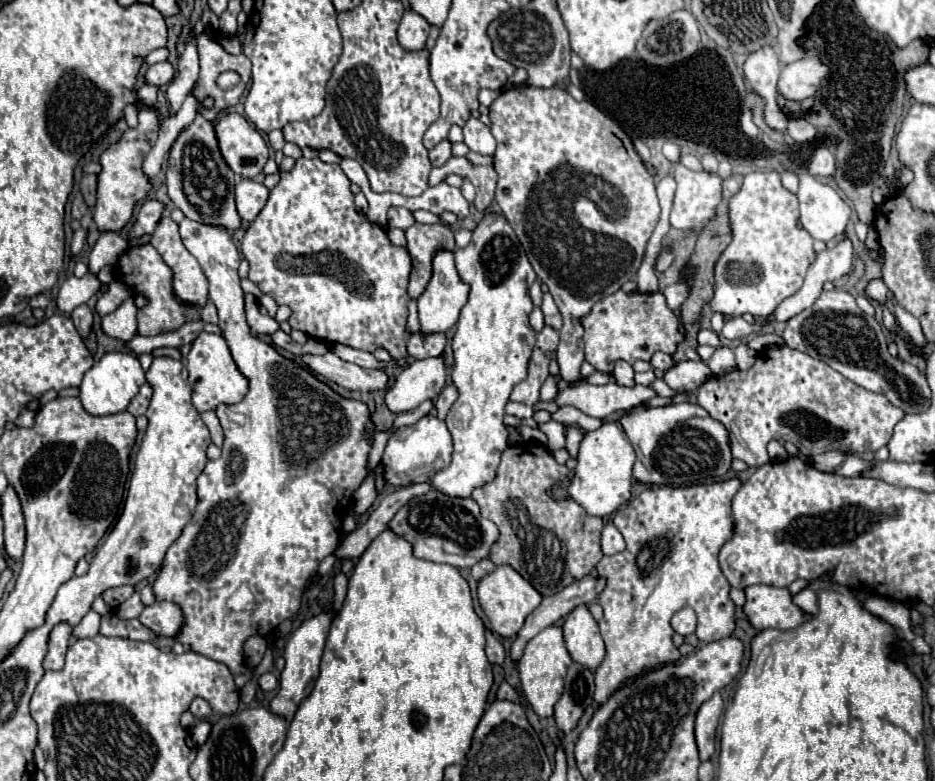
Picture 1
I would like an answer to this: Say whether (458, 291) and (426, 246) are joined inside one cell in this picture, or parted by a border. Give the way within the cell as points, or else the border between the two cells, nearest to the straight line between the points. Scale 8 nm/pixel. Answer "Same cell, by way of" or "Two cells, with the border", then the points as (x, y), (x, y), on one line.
Two cells, with the border (417, 301), (432, 279), (434, 256), (441, 251), (454, 253)

